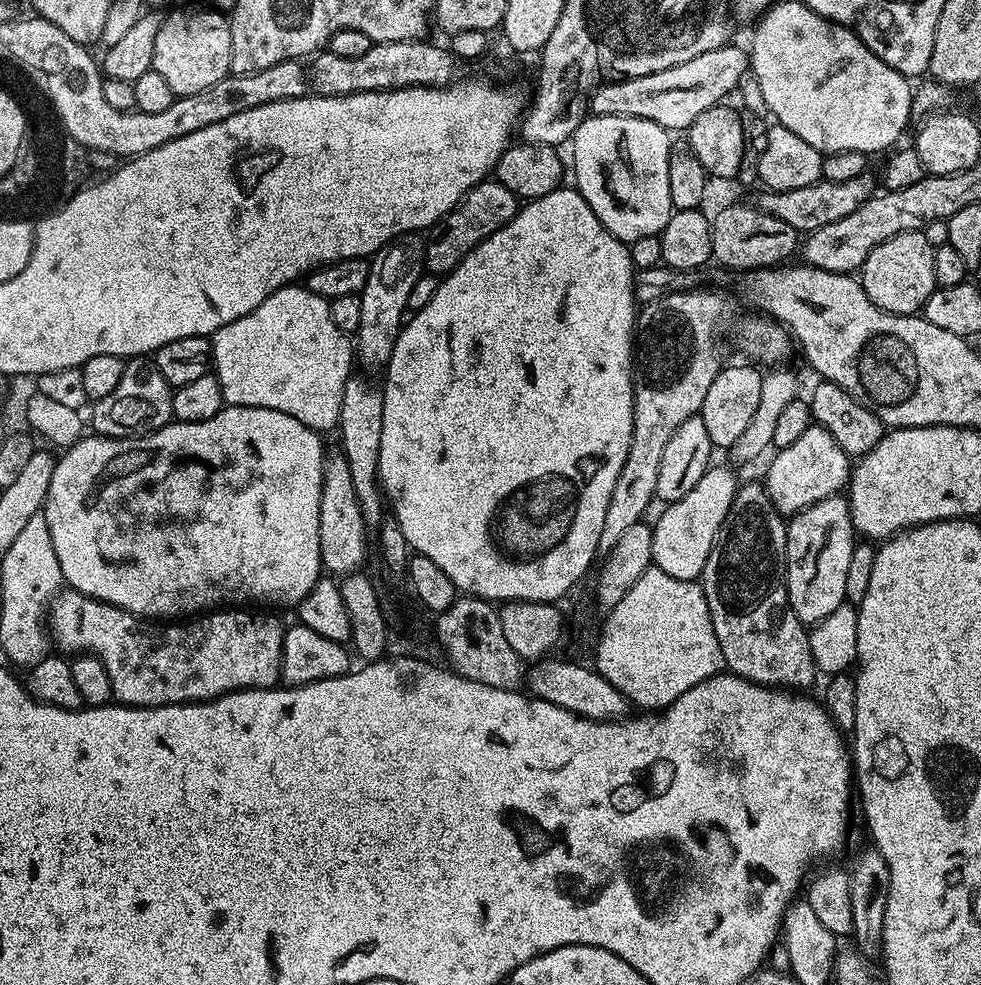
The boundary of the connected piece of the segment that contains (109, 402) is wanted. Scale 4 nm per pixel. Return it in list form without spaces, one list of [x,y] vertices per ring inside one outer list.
[[[132,358],[122,370],[118,386],[106,398],[95,401],[92,412],[93,433],[101,436],[142,436],[173,423],[172,394],[173,387],[158,374],[155,363],[148,358]]]

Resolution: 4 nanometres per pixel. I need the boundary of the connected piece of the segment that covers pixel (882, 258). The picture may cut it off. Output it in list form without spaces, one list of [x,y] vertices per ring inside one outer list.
[[[923,231],[903,232],[870,250],[864,267],[859,269],[858,279],[860,285],[866,290],[870,302],[874,302],[882,310],[893,312],[899,316],[911,316],[919,313],[924,307],[926,298],[930,298],[932,291],[937,288],[934,278],[934,249]]]

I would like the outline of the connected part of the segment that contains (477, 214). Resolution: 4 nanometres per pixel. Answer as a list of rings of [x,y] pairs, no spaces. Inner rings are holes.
[[[495,178],[481,180],[465,194],[463,200],[451,212],[432,225],[424,245],[425,269],[437,278],[447,276],[456,269],[458,262],[466,258],[466,254],[470,254],[470,250],[474,250],[474,246],[490,238],[494,230],[506,226],[506,222],[513,220],[517,211],[518,197],[506,190],[506,186],[499,184]]]

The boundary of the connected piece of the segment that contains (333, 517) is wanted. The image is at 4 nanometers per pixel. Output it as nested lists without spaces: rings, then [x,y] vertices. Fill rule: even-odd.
[[[343,452],[325,455],[322,474],[322,498],[320,499],[320,517],[318,518],[318,538],[320,539],[319,563],[324,564],[325,573],[336,578],[344,578],[361,567],[364,555],[368,552],[368,530],[364,515],[350,478],[350,466]]]

